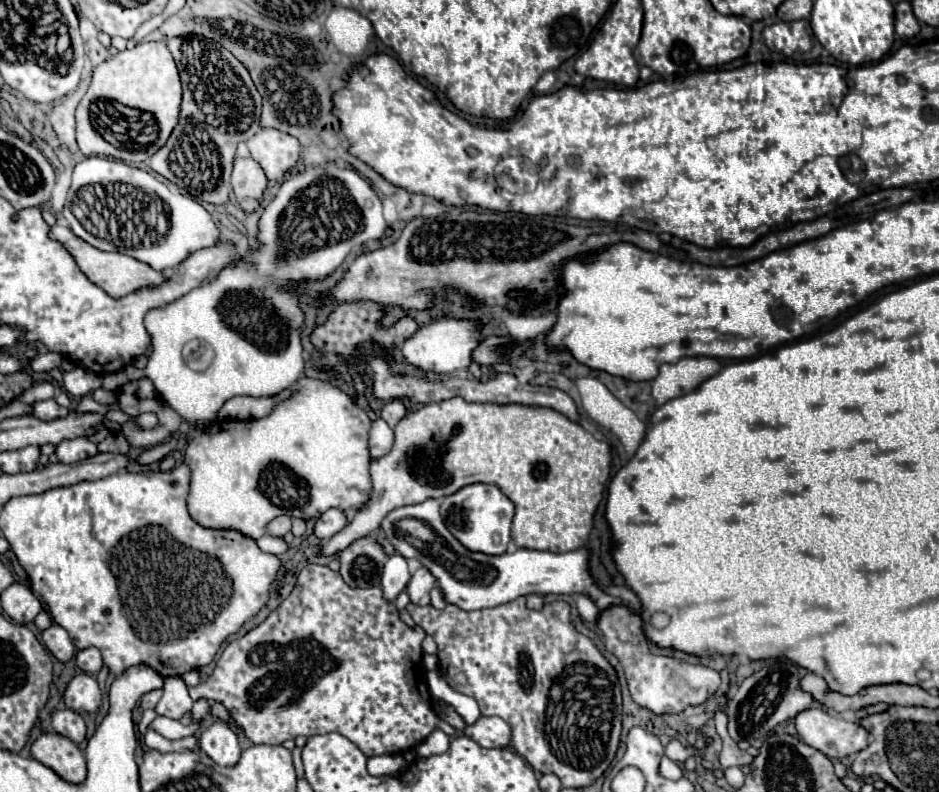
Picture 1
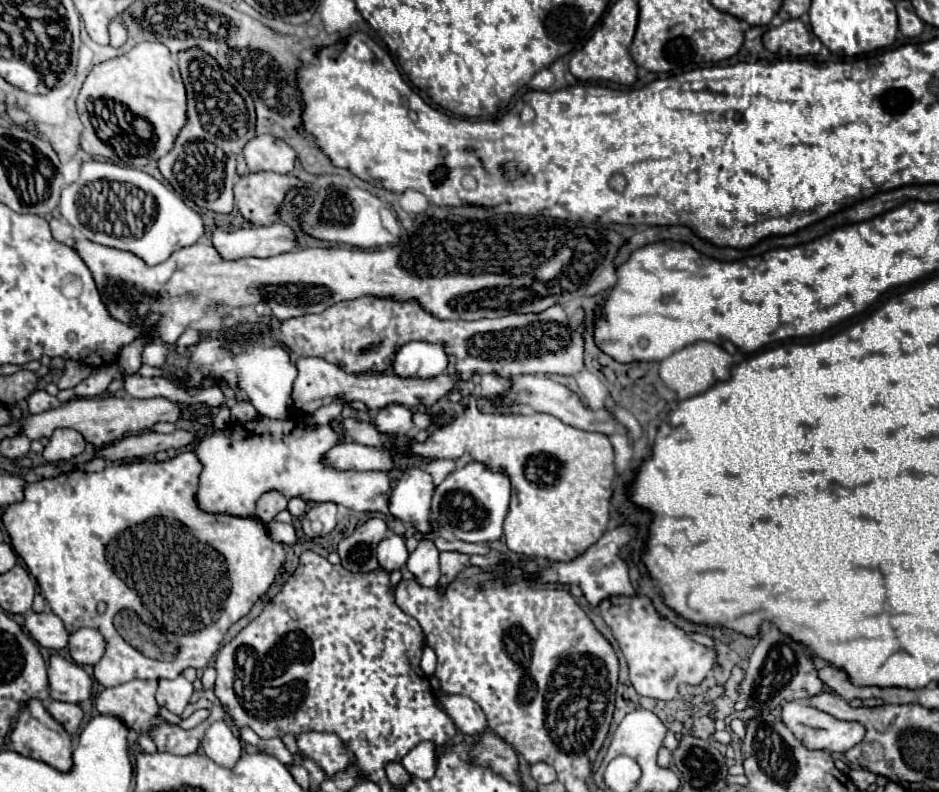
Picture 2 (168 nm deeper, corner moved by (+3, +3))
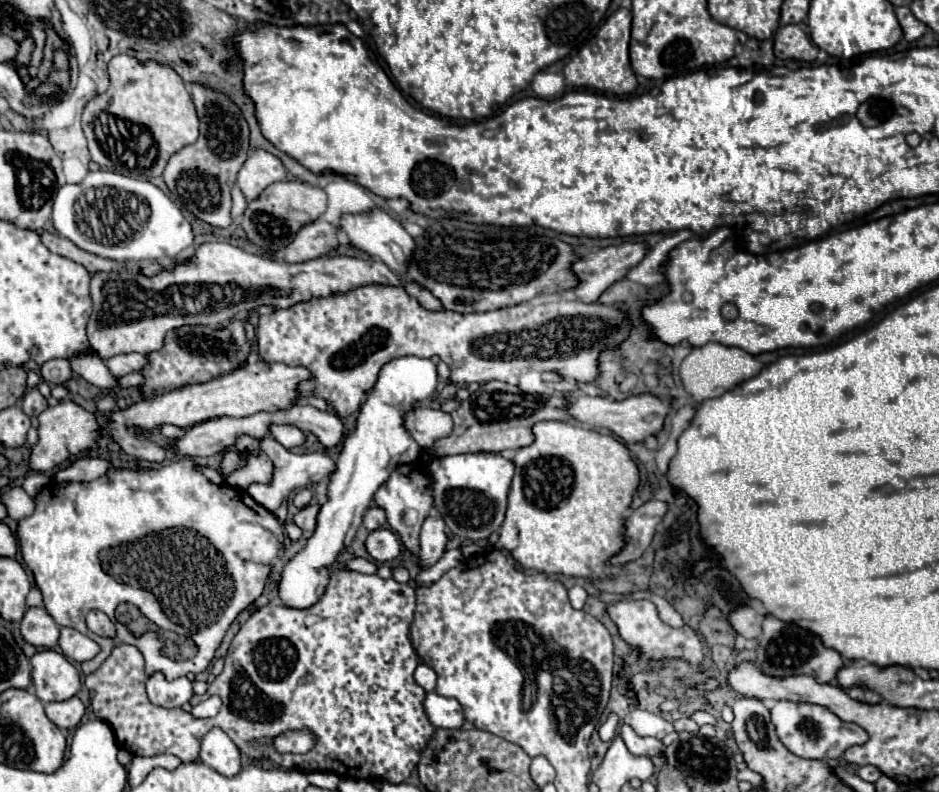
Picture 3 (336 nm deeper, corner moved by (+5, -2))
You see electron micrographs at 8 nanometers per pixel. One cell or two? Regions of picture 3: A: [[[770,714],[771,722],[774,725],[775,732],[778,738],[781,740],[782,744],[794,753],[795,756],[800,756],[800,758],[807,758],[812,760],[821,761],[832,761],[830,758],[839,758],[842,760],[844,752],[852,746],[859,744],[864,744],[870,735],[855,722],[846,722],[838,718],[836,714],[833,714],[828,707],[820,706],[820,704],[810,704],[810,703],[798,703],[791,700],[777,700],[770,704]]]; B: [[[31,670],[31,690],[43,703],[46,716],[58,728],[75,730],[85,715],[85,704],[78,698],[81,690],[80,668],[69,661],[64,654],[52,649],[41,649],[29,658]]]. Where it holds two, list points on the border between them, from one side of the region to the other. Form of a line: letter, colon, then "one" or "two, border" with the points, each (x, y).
A: one
B: two, border (77, 695), (72, 695), (67, 699), (59, 701), (46, 701), (43, 703)

